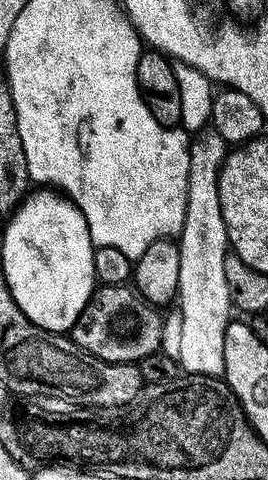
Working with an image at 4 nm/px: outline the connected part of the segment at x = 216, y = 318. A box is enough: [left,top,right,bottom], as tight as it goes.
[179,128,235,378]

